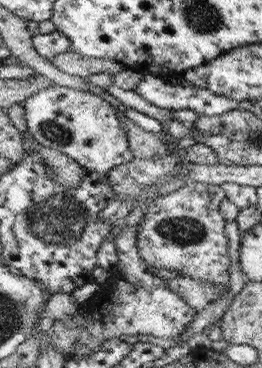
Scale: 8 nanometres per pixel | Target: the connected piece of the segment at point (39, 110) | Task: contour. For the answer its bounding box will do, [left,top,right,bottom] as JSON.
[24,86,134,175]

